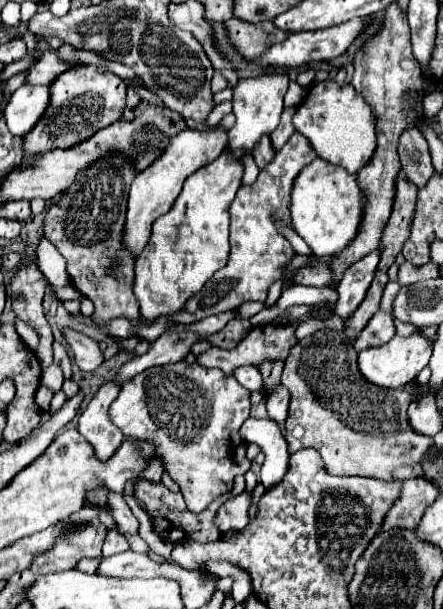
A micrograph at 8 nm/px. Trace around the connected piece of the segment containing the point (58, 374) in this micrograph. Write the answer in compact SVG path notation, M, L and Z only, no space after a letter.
M52 364L52 366L48 366L48 368L44 370L44 374L42 374L42 384L44 384L44 386L52 388L54 392L58 392L58 390L61 390L63 383L64 376L58 364Z

